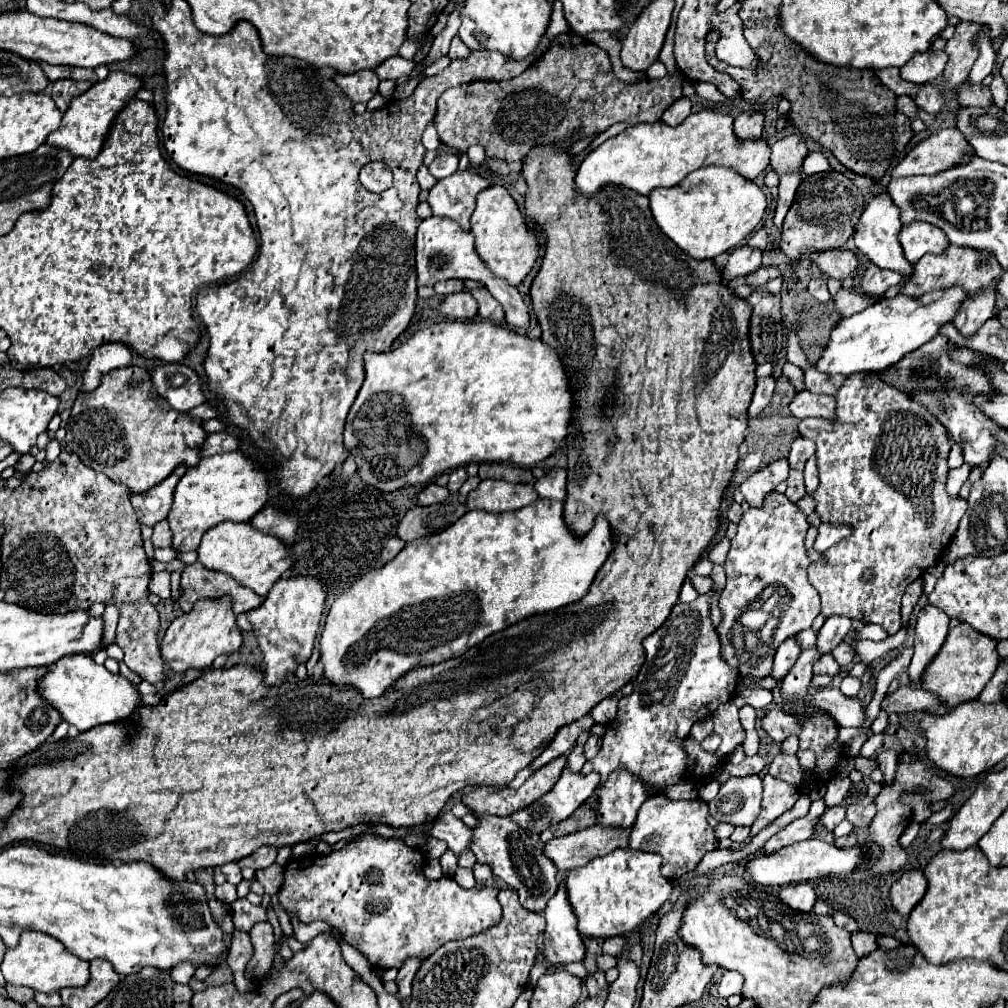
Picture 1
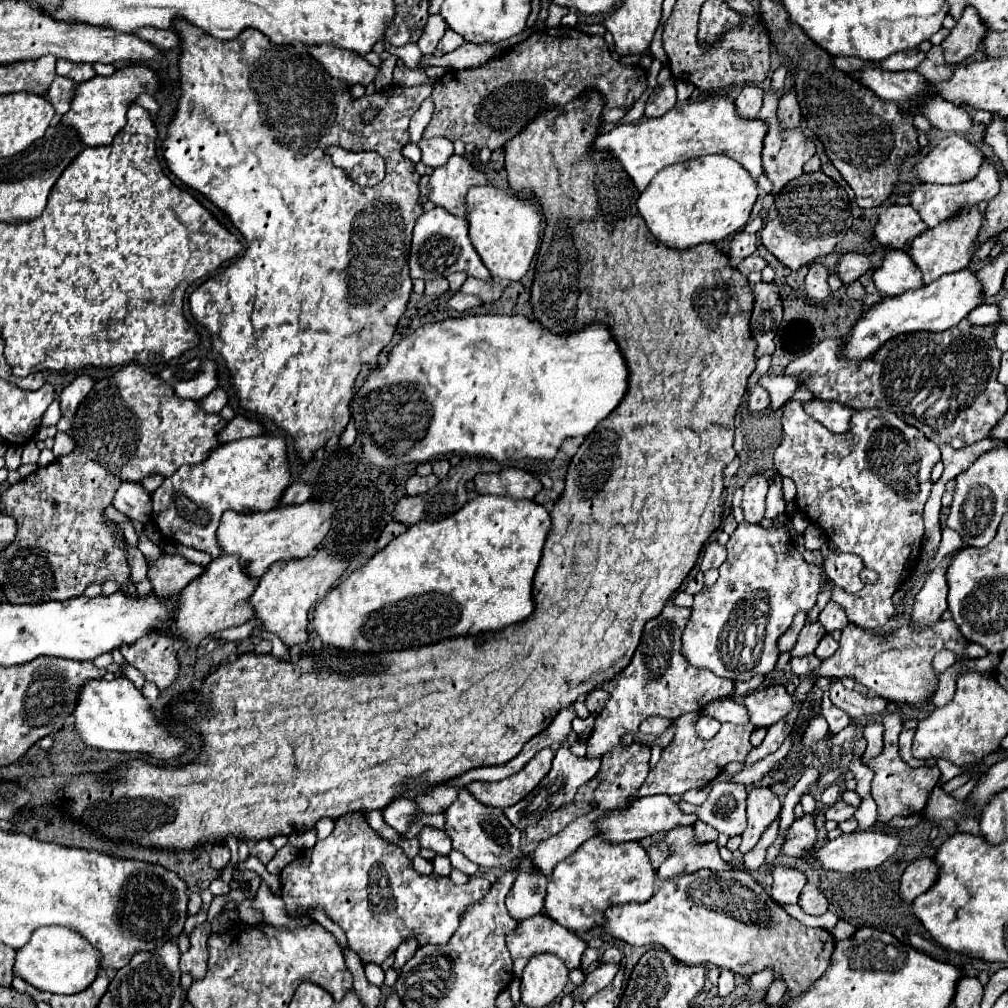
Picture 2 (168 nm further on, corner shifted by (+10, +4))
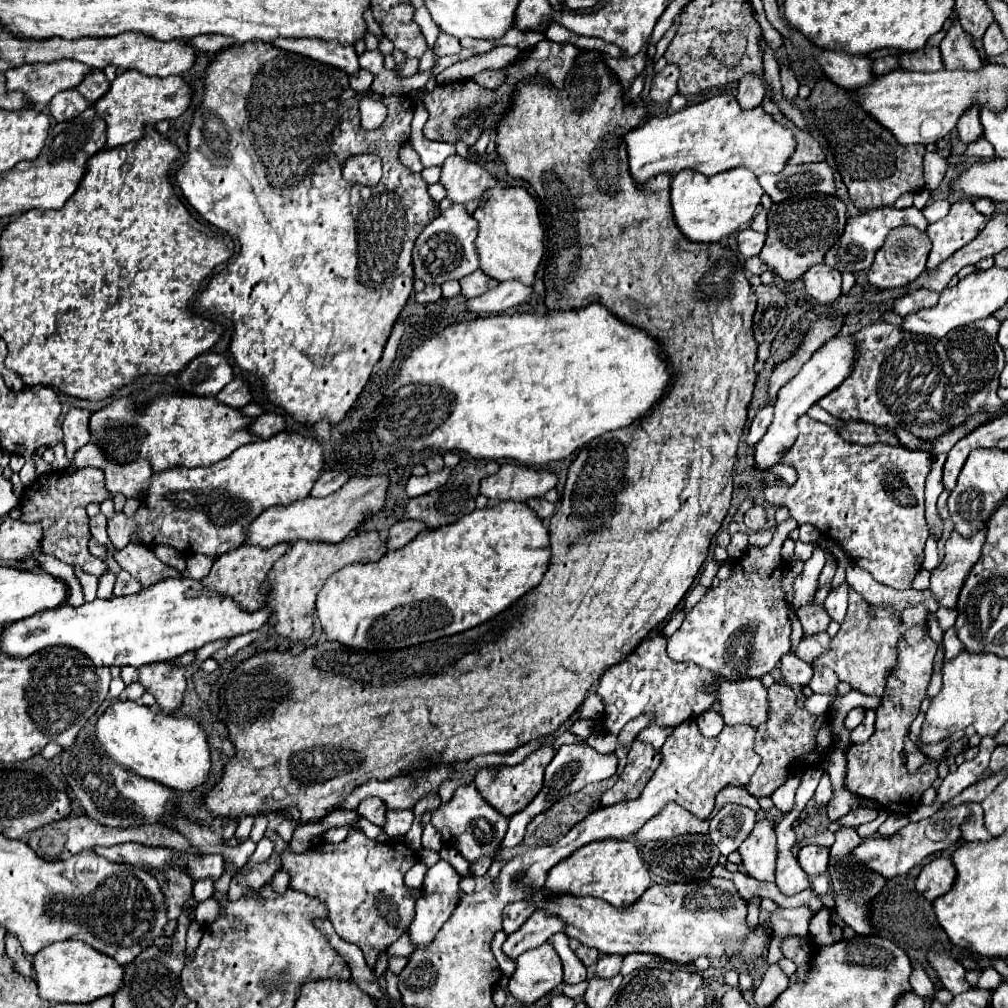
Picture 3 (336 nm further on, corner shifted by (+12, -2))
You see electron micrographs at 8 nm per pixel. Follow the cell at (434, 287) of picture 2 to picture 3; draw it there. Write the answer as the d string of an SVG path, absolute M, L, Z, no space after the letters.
M425 285L421 293L415 293L417 303L433 303L441 299L441 287L439 285Z

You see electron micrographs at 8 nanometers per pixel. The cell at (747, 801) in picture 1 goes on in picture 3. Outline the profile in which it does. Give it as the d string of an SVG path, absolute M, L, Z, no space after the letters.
M727 803L715 813L709 823L709 837L713 839L721 855L729 855L737 851L749 835L751 825L755 823L755 811L745 805Z

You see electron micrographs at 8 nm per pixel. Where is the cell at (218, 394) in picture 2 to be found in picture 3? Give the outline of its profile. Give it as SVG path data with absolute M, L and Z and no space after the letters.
M233 379L229 385L221 389L221 393L215 395L215 399L223 405L229 405L233 409L239 409L251 401L251 393L247 389L247 383L243 379Z

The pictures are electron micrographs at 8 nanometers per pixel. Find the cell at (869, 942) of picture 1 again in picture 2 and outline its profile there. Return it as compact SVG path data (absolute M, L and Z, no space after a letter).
M839 919L839 921L837 921L837 925L831 929L831 935L833 935L833 939L835 939L835 941L841 941L841 939L851 937L851 935L853 935L853 931L855 931L855 927L853 927L853 925L849 925L847 921Z

